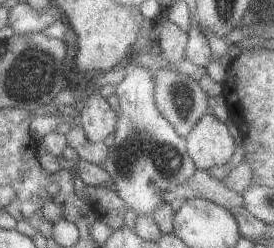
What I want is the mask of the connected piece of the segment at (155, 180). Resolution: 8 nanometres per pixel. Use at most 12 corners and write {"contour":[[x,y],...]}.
{"contour":[[128,58],[100,165],[140,216],[196,170]]}

